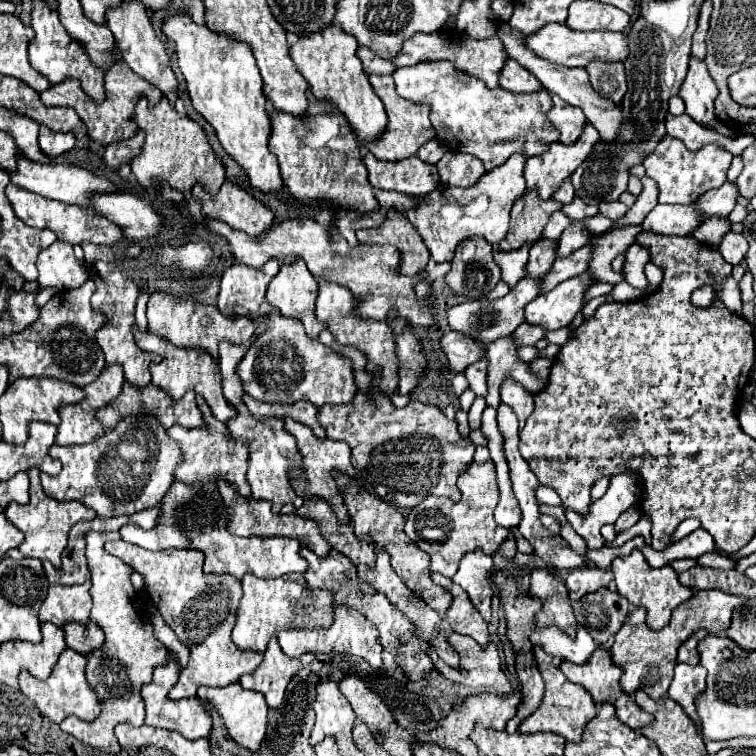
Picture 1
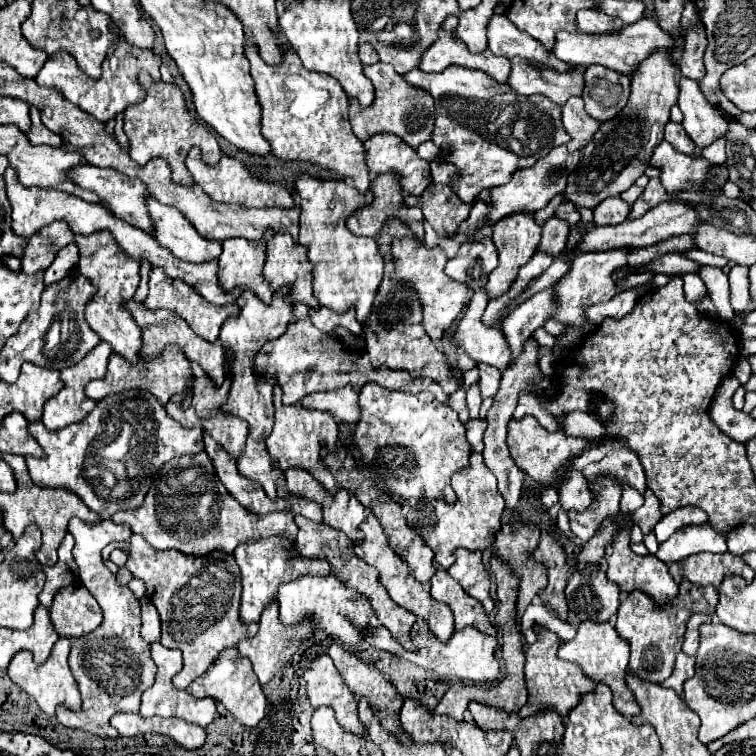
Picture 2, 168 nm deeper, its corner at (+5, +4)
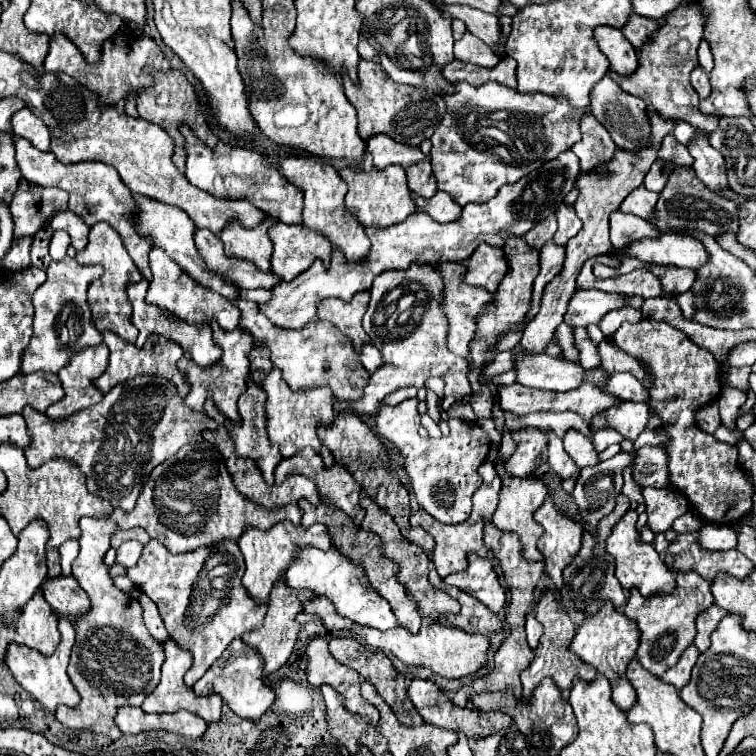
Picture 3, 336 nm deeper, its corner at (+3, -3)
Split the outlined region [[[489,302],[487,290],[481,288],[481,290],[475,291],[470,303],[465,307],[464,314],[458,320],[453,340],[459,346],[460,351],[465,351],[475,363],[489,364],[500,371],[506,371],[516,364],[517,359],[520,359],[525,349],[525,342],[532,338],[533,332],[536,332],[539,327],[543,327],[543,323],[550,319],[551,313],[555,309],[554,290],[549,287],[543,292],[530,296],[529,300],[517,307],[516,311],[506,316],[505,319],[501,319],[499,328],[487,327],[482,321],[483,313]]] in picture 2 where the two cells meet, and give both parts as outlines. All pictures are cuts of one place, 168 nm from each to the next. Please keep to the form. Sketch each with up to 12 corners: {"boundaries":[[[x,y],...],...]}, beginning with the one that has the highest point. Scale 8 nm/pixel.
{"boundaries":[[[549,287],[501,319],[510,349],[508,368],[555,309]],[[475,291],[453,340],[475,363],[506,371],[510,349],[482,321],[490,302]]]}

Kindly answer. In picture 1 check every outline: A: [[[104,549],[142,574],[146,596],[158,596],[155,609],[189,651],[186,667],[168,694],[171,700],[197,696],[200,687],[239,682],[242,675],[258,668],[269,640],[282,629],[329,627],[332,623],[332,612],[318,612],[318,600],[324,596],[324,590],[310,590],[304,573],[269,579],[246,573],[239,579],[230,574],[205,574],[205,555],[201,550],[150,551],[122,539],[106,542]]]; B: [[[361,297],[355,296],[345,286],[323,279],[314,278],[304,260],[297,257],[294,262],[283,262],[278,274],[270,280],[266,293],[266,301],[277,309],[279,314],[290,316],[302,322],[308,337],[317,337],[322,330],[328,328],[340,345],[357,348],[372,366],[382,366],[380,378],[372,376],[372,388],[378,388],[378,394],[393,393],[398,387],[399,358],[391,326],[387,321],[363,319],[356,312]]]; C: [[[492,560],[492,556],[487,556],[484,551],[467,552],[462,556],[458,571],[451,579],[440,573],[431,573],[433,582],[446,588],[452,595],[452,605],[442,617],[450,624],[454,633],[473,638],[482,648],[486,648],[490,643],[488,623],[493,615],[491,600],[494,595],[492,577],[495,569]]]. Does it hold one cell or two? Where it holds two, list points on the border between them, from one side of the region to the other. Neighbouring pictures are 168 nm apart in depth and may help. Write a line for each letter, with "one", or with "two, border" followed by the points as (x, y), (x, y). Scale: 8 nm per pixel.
A: two, border (241, 579), (242, 595), (234, 616), (231, 640), (243, 650), (256, 650), (262, 653)
B: two, border (318, 281), (314, 314), (325, 327)
C: two, border (450, 579), (466, 592), (473, 607), (487, 623)

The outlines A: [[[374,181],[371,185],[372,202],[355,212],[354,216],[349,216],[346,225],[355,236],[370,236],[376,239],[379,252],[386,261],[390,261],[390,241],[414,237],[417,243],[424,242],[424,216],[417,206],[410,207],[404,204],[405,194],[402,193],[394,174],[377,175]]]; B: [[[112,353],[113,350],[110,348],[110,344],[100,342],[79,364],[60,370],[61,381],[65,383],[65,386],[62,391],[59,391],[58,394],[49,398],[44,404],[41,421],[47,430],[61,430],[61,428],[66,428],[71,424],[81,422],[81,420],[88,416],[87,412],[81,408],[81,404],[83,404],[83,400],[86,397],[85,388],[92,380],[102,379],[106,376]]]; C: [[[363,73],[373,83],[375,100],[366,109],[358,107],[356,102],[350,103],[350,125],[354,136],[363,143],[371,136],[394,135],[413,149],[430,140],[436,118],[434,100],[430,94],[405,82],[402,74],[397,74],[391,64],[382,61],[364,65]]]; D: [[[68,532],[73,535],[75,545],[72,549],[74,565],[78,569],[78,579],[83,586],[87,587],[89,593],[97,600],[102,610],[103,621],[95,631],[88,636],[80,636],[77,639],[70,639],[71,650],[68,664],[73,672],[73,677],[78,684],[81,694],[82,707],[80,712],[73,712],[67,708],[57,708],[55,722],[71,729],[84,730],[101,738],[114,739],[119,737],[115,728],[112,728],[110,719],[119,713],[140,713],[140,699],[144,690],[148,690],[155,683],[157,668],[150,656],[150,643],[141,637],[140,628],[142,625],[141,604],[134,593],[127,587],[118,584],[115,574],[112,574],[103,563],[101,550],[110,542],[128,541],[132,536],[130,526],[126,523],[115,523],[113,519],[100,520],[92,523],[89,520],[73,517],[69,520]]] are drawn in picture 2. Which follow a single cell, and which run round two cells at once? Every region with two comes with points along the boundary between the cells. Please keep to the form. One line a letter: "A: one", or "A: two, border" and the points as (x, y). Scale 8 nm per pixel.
A: two, border (414, 236), (402, 222), (398, 219), (390, 218), (376, 238)
B: one
C: one
D: one

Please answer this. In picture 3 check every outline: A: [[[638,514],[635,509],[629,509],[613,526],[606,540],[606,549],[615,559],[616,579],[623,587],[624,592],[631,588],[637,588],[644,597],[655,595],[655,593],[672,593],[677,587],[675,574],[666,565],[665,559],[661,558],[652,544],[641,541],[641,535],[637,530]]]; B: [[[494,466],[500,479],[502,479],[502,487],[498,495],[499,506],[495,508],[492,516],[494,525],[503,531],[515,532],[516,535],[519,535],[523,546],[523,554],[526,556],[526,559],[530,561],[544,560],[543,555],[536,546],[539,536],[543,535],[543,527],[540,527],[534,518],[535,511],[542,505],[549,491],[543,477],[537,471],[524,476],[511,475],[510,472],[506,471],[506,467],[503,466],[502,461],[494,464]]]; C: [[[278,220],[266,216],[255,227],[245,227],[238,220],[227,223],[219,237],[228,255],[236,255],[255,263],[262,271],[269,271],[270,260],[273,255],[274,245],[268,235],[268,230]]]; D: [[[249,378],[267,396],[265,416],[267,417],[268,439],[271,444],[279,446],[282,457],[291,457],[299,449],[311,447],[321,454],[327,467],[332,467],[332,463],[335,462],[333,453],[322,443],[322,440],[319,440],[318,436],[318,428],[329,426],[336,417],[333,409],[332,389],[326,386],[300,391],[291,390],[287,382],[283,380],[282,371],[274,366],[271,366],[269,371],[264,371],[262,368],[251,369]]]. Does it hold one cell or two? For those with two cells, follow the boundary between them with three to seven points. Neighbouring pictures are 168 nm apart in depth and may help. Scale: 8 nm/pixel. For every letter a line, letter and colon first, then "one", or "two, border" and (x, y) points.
A: one
B: one
C: one
D: one

